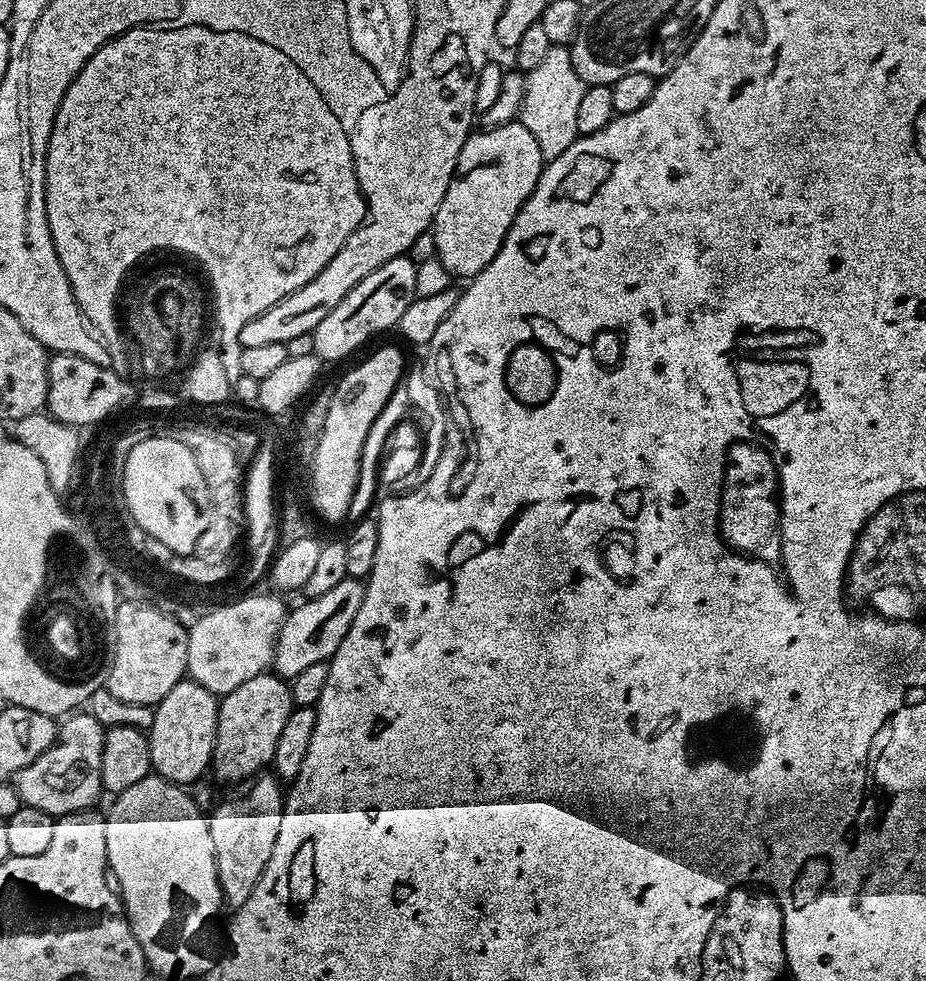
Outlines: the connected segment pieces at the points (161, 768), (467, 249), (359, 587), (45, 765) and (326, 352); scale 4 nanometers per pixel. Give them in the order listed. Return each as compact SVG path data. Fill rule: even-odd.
M185 678L162 698L162 702L155 705L156 713L150 731L147 733L148 749L155 775L172 781L173 784L189 786L199 778L203 772L209 771L212 762L212 751L215 749L216 723L218 722L219 710L217 697L213 696L202 686L198 686L191 678Z
M519 122L503 124L497 128L481 127L468 135L458 154L456 172L430 225L436 247L435 257L440 260L452 278L458 276L471 278L486 270L486 266L490 266L514 218L518 218L518 210L522 210L526 198L530 198L534 186L538 186L538 178L542 174L545 163L534 134L530 134L530 130L526 130L526 126Z
M363 579L343 580L327 594L318 594L318 598L313 600L305 599L304 604L285 615L276 635L276 648L272 651L271 667L277 676L291 678L314 666L314 662L331 660L338 646L342 646L342 638L346 638L354 614L358 614L358 606L362 606L364 586Z
M86 710L69 715L63 723L59 725L56 741L14 777L21 805L37 808L54 818L91 809L91 804L102 796L100 771L105 728Z
M405 254L398 258L390 258L374 274L366 274L322 322L311 332L313 336L313 350L321 361L340 360L343 356L351 354L355 348L360 348L371 336L376 336L379 332L384 332L387 328L395 329L410 306L412 300L417 295L415 292L415 270L417 265L412 261L412 257Z

